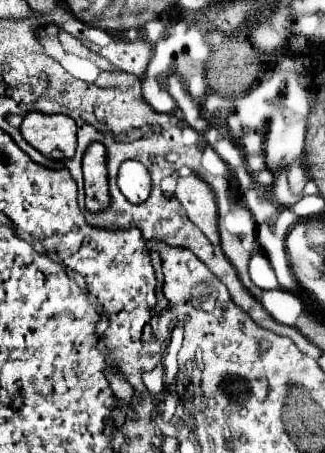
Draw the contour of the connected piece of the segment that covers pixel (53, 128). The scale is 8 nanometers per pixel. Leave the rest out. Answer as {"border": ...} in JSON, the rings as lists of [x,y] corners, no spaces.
{"border":[[[31,112],[23,118],[21,134],[23,138],[37,148],[43,156],[51,158],[55,148],[65,152],[65,158],[73,158],[77,148],[77,128],[73,118],[65,114],[39,114]]]}

